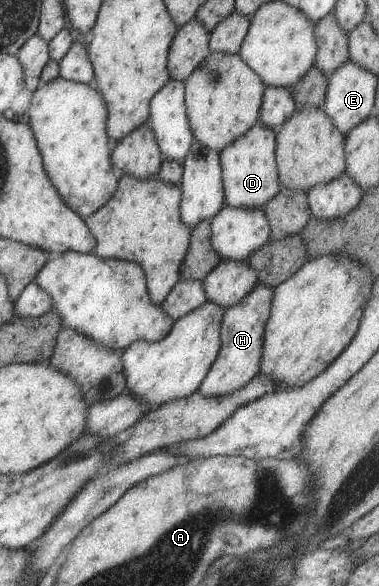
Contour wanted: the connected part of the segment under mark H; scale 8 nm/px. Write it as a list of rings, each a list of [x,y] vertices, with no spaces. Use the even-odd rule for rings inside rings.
[[[261,281],[240,303],[228,307],[221,323],[221,344],[218,357],[206,374],[198,392],[202,396],[226,396],[250,384],[261,371],[265,327],[270,319],[275,288]]]

